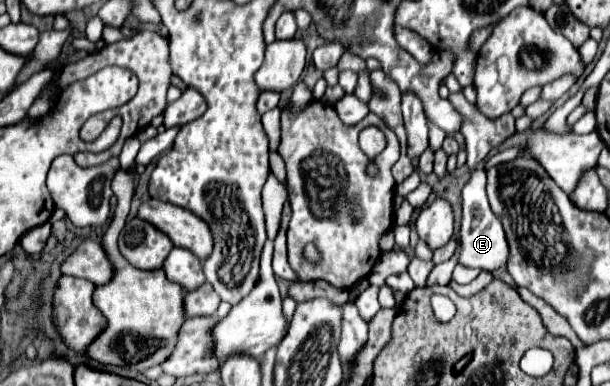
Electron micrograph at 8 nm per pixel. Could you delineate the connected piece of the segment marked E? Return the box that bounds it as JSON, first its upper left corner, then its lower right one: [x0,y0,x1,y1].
[457,171,509,271]

